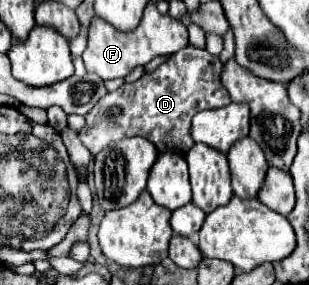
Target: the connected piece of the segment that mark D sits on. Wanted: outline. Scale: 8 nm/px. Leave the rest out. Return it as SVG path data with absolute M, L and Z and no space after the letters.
M188 44L184 50L176 52L164 64L160 64L154 72L144 74L136 82L128 82L116 92L106 94L88 114L86 124L78 130L78 138L90 150L90 154L98 154L104 146L118 142L128 136L144 136L152 140L158 152L180 152L188 154L194 146L190 136L190 120L194 114L202 110L228 106L230 94L224 90L220 82L222 62L218 56Z

